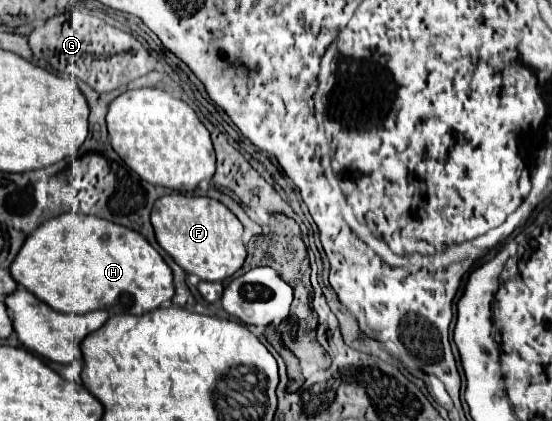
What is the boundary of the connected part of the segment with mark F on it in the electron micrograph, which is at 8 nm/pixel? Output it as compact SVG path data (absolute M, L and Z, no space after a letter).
M182 192L163 195L153 205L151 223L161 249L169 253L183 271L197 275L201 281L223 281L231 277L237 269L241 269L247 257L241 241L243 225L223 203L215 199Z

